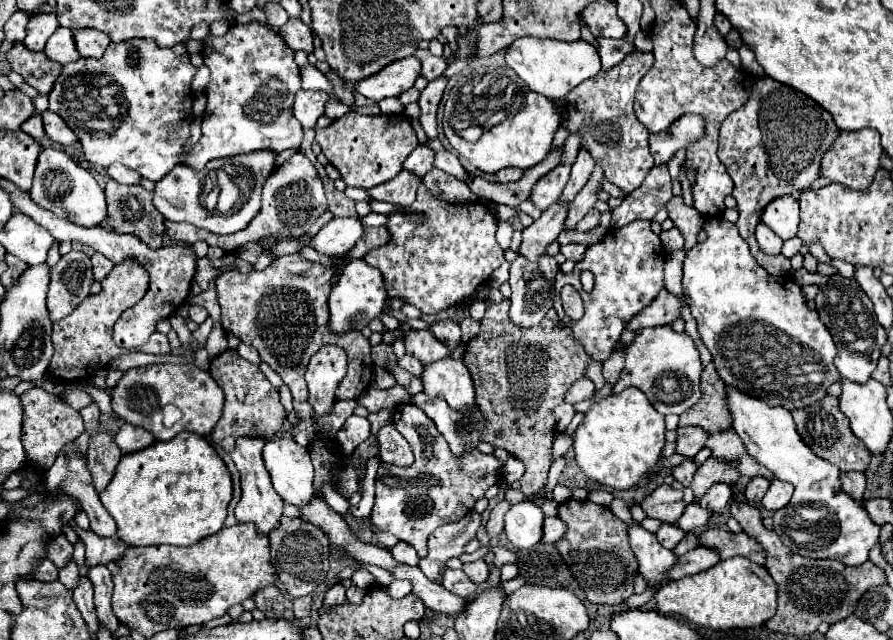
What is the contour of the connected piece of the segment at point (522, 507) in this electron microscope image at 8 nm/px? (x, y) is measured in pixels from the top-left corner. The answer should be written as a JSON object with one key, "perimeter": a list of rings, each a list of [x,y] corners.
{"perimeter":[[[523,500],[505,514],[505,536],[519,550],[533,548],[543,536],[543,512],[529,500]]]}

